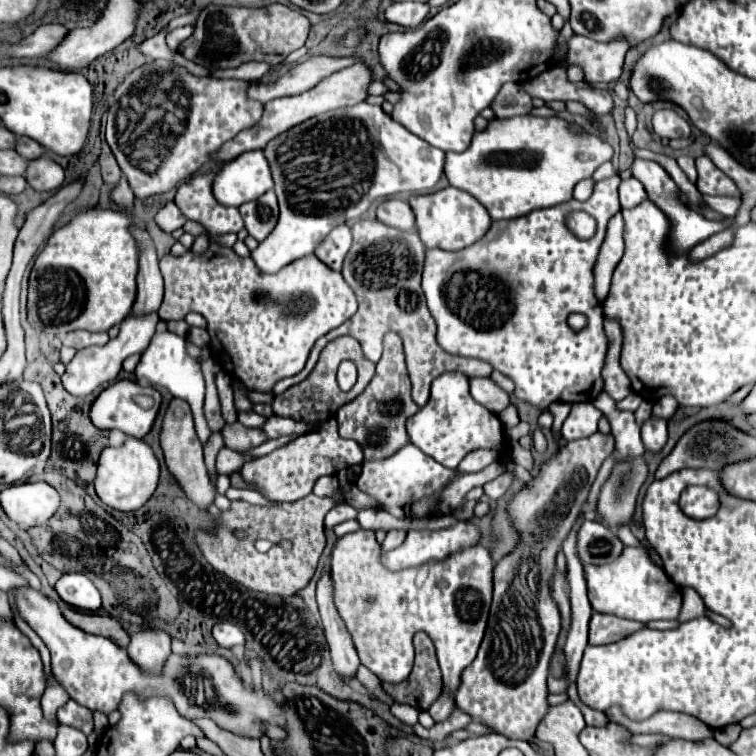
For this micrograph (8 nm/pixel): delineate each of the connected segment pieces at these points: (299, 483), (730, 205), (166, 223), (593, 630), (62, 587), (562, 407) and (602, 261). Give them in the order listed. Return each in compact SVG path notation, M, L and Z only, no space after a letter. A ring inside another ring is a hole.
M331 417L321 423L317 431L309 431L295 441L275 449L273 453L253 459L241 467L241 477L257 493L273 501L297 501L311 493L315 481L323 475L333 475L345 467L357 465L363 461L361 447L355 441L343 439L337 433L337 421Z
M703 195L703 207L713 209L721 213L723 217L735 217L741 201L739 199L729 199L729 197L707 197Z
M169 201L169 203L155 215L155 221L157 221L157 225L159 225L163 231L173 233L175 229L183 227L183 223L185 223L187 219L185 219L185 215L181 213L181 209L179 209L173 201Z
M593 613L591 623L589 623L589 645L607 645L607 643L621 641L641 627L643 625L637 621Z
M65 573L57 583L55 591L59 597L77 609L95 611L101 607L101 593L93 581L83 573Z
M557 401L552 403L548 410L553 414L554 418L551 431L553 431L555 435L559 435L559 433L561 433L562 424L570 413L571 404Z
M617 213L611 217L611 221L607 225L607 235L605 235L605 241L601 247L601 255L597 257L597 269L593 271L595 273L595 285L597 285L597 297L601 301L609 293L611 277L613 277L615 267L619 265L619 261L623 257L623 249L625 249L623 219L621 219L621 213Z

